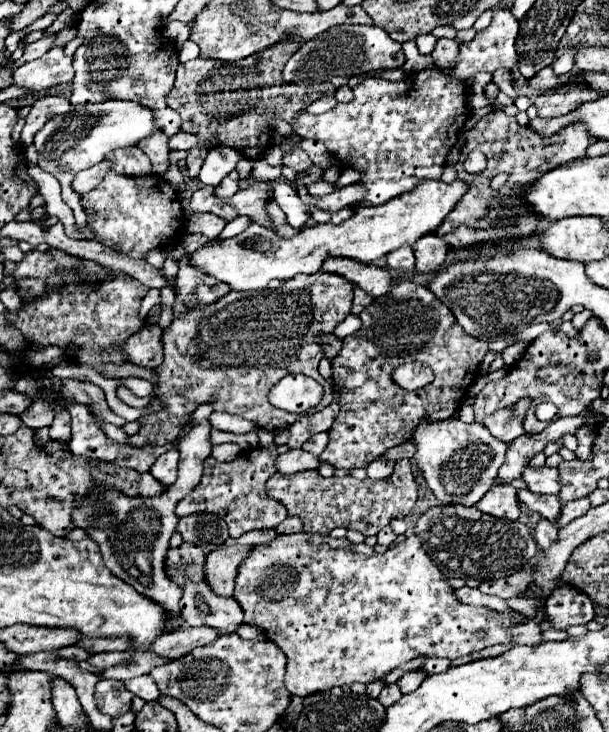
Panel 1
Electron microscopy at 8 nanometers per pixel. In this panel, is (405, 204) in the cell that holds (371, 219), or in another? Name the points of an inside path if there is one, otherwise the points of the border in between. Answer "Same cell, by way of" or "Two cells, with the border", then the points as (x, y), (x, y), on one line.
Same cell, by way of (393, 215)

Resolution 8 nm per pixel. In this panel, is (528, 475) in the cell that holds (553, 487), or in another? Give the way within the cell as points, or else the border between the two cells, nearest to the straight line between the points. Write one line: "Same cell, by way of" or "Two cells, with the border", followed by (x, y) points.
Same cell, by way of (548, 482)

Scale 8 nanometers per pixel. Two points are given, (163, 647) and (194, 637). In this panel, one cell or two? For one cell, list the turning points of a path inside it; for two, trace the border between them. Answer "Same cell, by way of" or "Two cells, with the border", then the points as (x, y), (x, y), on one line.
Same cell, by way of (178, 637)

